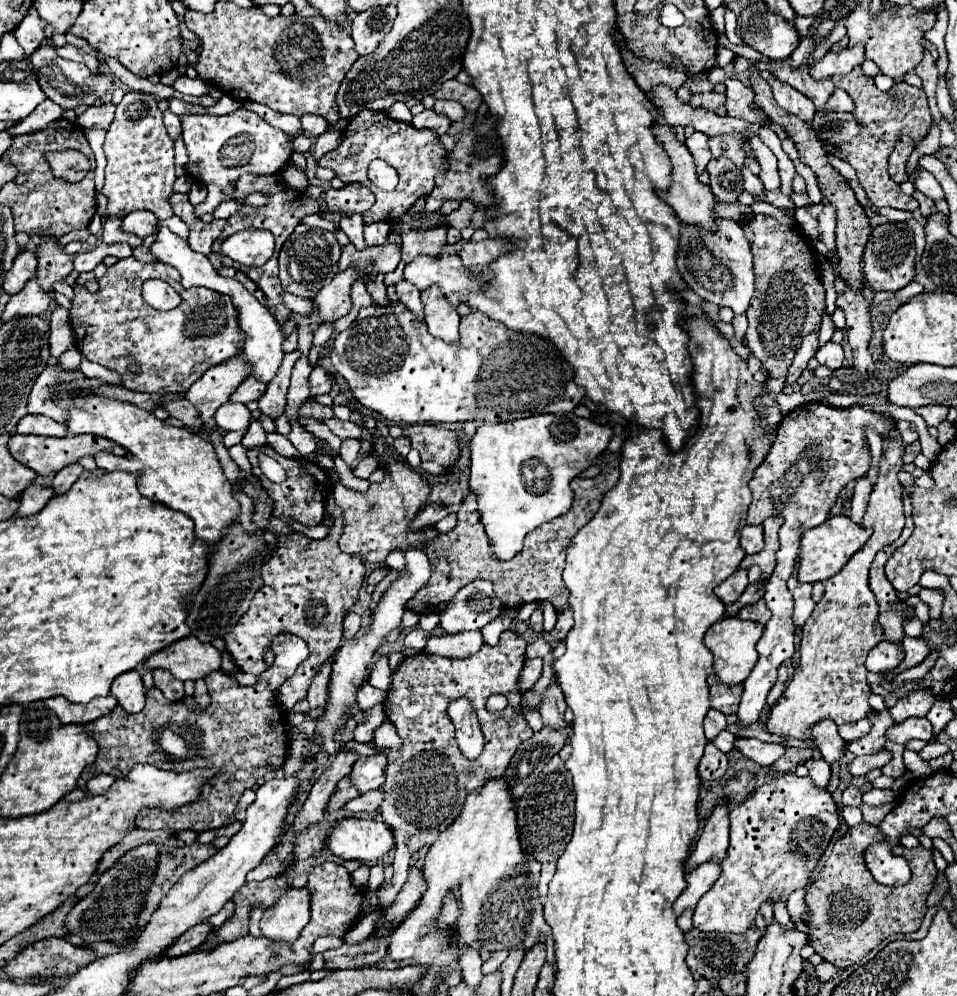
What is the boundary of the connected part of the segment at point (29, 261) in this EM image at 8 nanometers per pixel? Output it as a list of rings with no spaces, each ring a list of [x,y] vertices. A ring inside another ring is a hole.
[[[20,250],[14,258],[14,266],[6,272],[2,288],[6,294],[16,294],[24,288],[24,284],[36,274],[36,254],[30,250]]]

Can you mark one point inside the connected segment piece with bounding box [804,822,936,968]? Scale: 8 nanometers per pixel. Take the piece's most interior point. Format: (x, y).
(845, 904)

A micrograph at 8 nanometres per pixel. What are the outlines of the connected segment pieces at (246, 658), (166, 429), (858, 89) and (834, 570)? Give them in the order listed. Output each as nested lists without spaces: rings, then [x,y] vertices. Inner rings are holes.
[[[332,494],[328,496],[326,518],[332,518],[330,534],[322,540],[310,540],[300,534],[278,536],[276,554],[262,566],[264,586],[256,592],[250,610],[242,616],[242,620],[232,628],[230,634],[224,636],[226,650],[234,658],[240,670],[260,676],[264,666],[264,650],[272,644],[272,638],[288,632],[300,636],[310,650],[306,662],[302,662],[296,674],[284,682],[278,690],[278,702],[282,708],[290,710],[296,702],[306,698],[308,686],[316,674],[316,670],[326,662],[328,656],[336,652],[342,640],[342,622],[350,608],[358,598],[358,590],[364,584],[366,568],[358,556],[350,556],[340,552],[338,540],[344,532],[344,516],[336,506]]]
[[[86,392],[72,402],[68,408],[66,426],[72,436],[78,432],[92,432],[124,446],[132,458],[118,458],[112,452],[98,452],[94,454],[98,468],[106,472],[122,470],[140,473],[138,488],[142,496],[190,516],[196,524],[196,536],[206,540],[210,546],[216,546],[226,530],[238,520],[240,502],[236,502],[232,494],[232,486],[222,472],[214,446],[204,436],[188,428],[170,426],[168,422],[158,420],[154,412],[146,412],[130,402],[100,396],[96,392]]]
[[[856,66],[856,70],[852,70],[846,76],[832,78],[832,82],[836,88],[846,90],[850,94],[850,98],[854,100],[856,108],[854,108],[852,116],[856,118],[856,122],[860,126],[860,134],[844,146],[826,144],[826,150],[832,152],[836,158],[840,158],[840,160],[844,160],[856,168],[858,180],[864,186],[872,206],[876,206],[876,208],[890,206],[890,208],[908,210],[908,212],[918,210],[918,202],[912,196],[906,196],[900,190],[900,186],[888,176],[888,156],[894,150],[894,142],[898,136],[908,134],[908,136],[912,136],[912,140],[916,144],[920,144],[924,140],[924,136],[932,124],[932,116],[928,110],[924,90],[914,88],[914,86],[904,84],[904,82],[898,82],[890,92],[880,92],[876,88],[874,80],[862,72],[862,66]]]
[[[832,516],[822,526],[806,530],[802,536],[802,544],[800,544],[798,580],[814,584],[814,582],[824,582],[824,580],[832,578],[848,564],[850,556],[856,554],[866,544],[870,534],[872,534],[870,528],[854,524],[848,516]]]

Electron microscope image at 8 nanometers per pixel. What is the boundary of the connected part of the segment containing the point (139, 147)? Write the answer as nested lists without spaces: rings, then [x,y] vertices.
[[[128,92],[124,96],[124,100],[118,104],[114,122],[106,132],[104,152],[108,166],[102,194],[108,198],[108,216],[118,214],[120,210],[148,210],[156,214],[158,220],[174,216],[168,202],[176,180],[174,142],[162,122],[162,112],[158,110],[156,96],[144,92]]]

